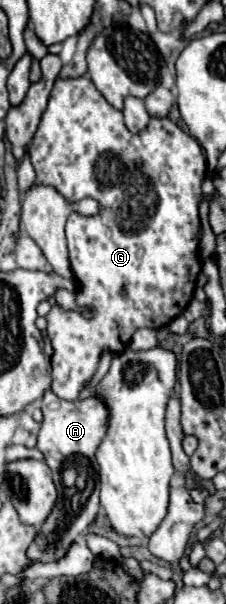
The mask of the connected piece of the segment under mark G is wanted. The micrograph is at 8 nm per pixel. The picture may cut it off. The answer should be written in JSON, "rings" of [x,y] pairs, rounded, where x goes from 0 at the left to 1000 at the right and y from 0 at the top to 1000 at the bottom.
{"rings":[[[345,127],[248,131],[133,243],[133,267],[159,283],[159,306],[239,310],[301,336],[416,326],[451,339],[442,356],[416,359],[363,359],[319,349],[292,369],[301,425],[327,459],[363,475],[336,485],[345,505],[416,508],[416,525],[381,528],[354,515],[292,518],[257,505],[204,522],[204,548],[239,575],[230,647],[292,664],[336,664],[372,634],[425,618],[460,581],[522,584],[558,578],[611,541],[726,541],[841,502],[867,459],[894,449],[876,339],[894,336],[912,260],[885,237],[752,200],[752,194],[673,194],[628,220],[575,220],[540,200],[540,187],[442,157],[389,127]]]}

